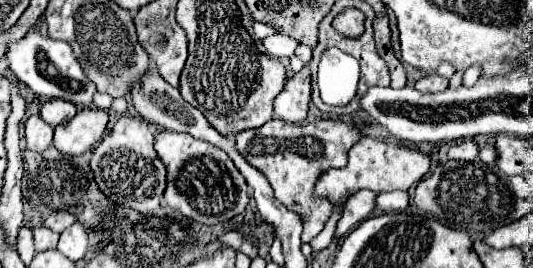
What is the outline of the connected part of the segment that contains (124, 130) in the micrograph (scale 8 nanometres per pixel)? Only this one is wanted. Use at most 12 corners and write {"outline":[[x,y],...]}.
{"outline":[[122,116],[92,152],[114,204],[154,212],[166,166],[146,120]]}

